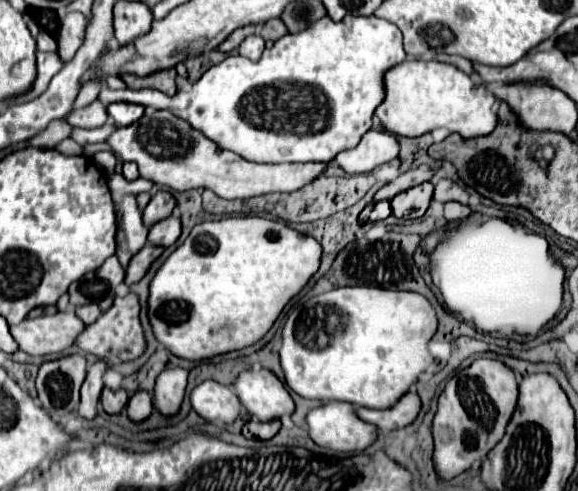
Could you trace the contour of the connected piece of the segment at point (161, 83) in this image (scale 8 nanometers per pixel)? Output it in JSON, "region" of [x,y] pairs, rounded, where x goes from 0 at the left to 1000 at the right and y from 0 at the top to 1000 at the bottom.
{"region":[[[303,141],[272,145],[272,149],[261,149],[261,153],[251,153],[251,157],[240,157],[240,153],[230,153],[230,149],[216,149],[209,161],[230,181],[237,181],[237,177],[265,177],[265,181],[275,181],[275,185],[282,185],[289,193],[299,193],[306,185]]]}

